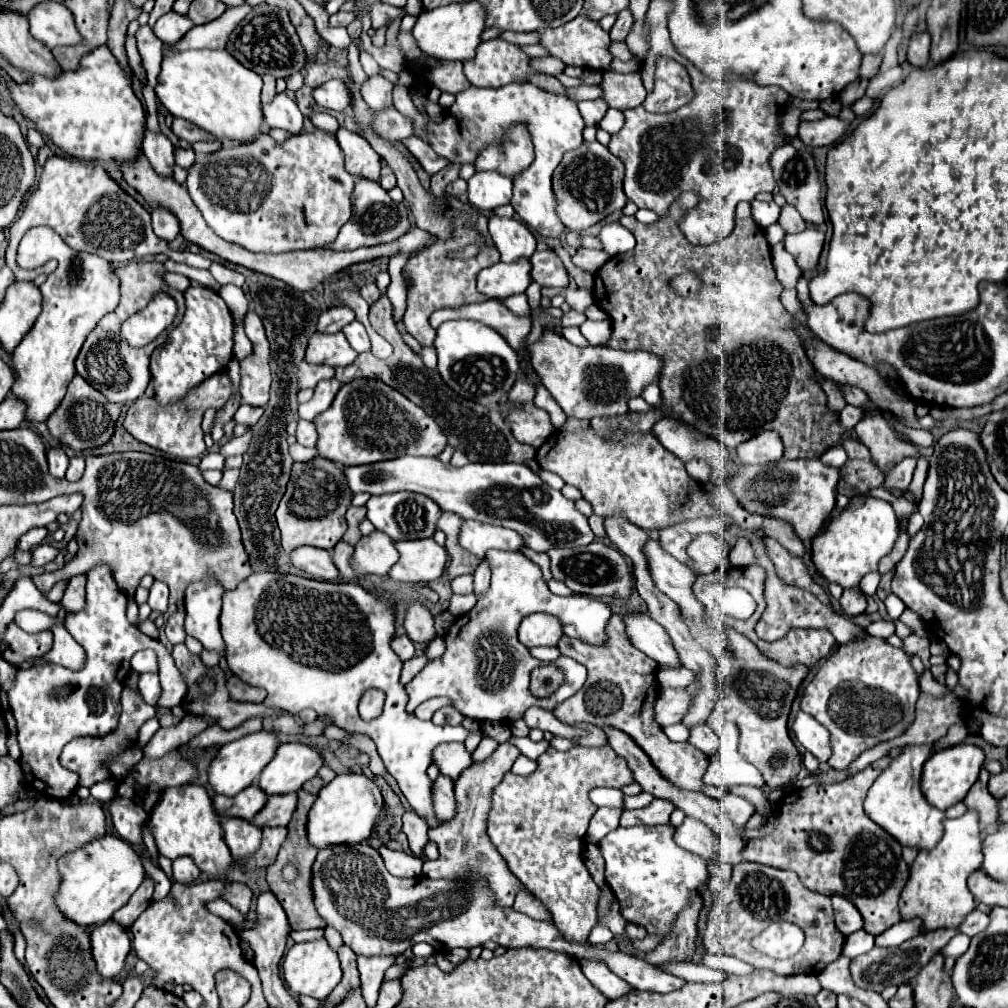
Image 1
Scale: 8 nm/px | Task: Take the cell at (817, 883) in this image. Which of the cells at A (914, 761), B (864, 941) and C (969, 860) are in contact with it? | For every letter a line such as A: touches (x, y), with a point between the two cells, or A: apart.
A: touches (869, 816)
B: touches (868, 932)
C: touches (900, 893)

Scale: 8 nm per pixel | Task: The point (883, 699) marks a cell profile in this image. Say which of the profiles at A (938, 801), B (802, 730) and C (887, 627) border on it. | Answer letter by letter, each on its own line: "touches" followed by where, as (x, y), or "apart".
A: apart
B: touches (824, 727)
C: touches (875, 636)

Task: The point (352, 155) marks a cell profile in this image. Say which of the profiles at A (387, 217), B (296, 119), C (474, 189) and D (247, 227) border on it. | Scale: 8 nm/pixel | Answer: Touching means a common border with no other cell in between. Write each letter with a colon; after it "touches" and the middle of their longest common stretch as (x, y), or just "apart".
A: touches (367, 178)
B: apart
C: apart
D: touches (344, 156)

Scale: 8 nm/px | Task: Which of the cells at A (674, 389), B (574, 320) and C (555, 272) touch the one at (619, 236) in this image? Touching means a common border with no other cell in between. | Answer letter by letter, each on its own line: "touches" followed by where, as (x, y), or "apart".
A: touches (634, 239)
B: apart
C: apart

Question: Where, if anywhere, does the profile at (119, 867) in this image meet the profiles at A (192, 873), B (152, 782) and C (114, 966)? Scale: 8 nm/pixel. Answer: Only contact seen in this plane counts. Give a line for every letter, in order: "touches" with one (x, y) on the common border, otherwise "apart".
A: apart
B: touches (129, 842)
C: touches (102, 922)

